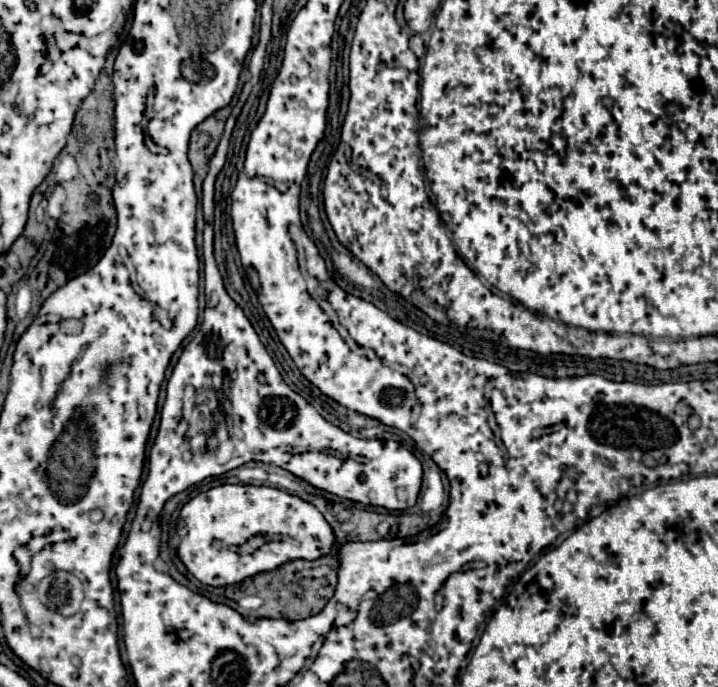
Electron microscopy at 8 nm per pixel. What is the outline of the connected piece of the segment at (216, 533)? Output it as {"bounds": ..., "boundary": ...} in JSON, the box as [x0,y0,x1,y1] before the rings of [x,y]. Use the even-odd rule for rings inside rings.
{"bounds":[176,484,335,586],"boundary":[[[222,484],[192,498],[180,510],[176,532],[180,536],[180,560],[200,582],[210,586],[238,584],[260,572],[276,570],[288,560],[318,559],[331,551],[335,539],[331,526],[314,504],[278,488],[246,484]],[[266,532],[274,538],[272,542],[266,540]],[[250,538],[258,540],[258,548],[252,546],[252,552],[240,550]]]}

